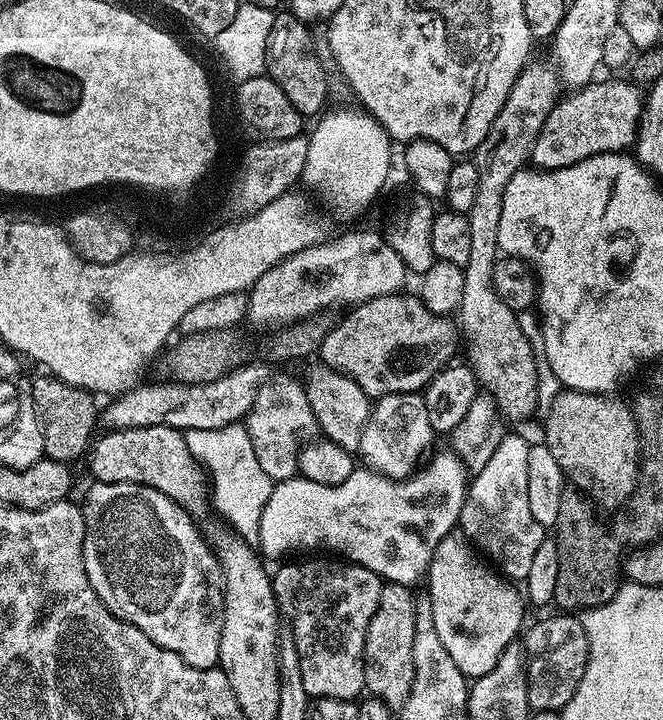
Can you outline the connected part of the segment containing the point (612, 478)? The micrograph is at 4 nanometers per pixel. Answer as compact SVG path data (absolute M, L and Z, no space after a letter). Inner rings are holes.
M561 390L547 405L548 417L544 420L544 436L543 443L548 445L550 454L554 454L554 458L558 458L558 466L569 477L572 476L584 488L593 488L596 492L601 492L604 496L621 496L627 498L636 491L636 478L640 474L640 431L636 429L636 420L632 417L632 409L627 403L623 404L620 400L612 400L611 395L601 394L599 392L574 392L571 390Z

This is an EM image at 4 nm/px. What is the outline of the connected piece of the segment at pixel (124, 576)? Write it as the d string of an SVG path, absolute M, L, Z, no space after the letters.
M102 484L91 485L88 497L82 500L84 509L84 565L86 578L90 578L90 586L98 594L98 598L119 620L133 624L146 638L150 638L159 648L177 652L190 666L195 668L215 668L220 663L220 643L222 642L222 618L224 617L224 572L216 560L216 553L208 543L205 533L196 529L197 521L188 515L188 511L179 508L166 494L148 488L144 484Z

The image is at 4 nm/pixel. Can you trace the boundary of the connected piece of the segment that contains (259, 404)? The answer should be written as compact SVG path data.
M271 376L260 381L254 406L250 406L246 417L246 427L259 465L273 482L279 482L297 475L301 449L317 435L318 429L303 383L292 376Z

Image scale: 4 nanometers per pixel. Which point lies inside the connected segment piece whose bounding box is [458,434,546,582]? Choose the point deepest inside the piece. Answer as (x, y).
(496, 517)

